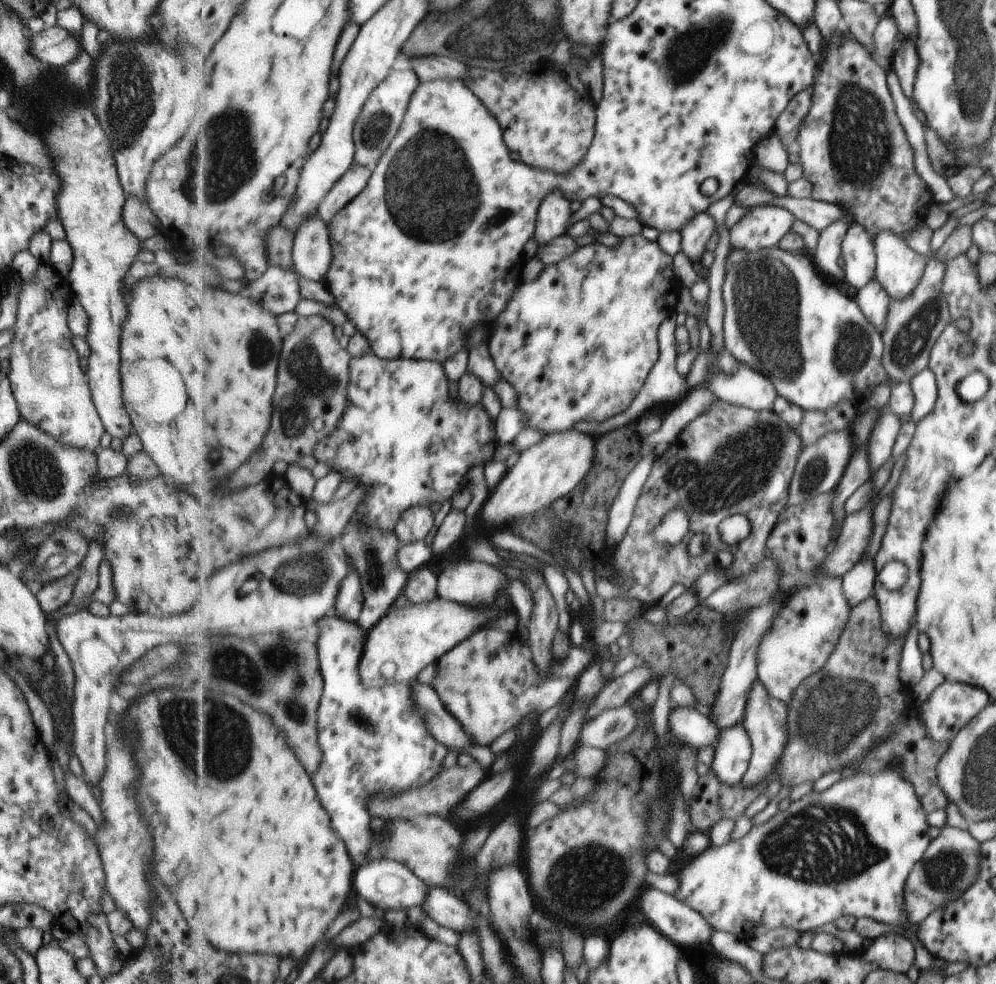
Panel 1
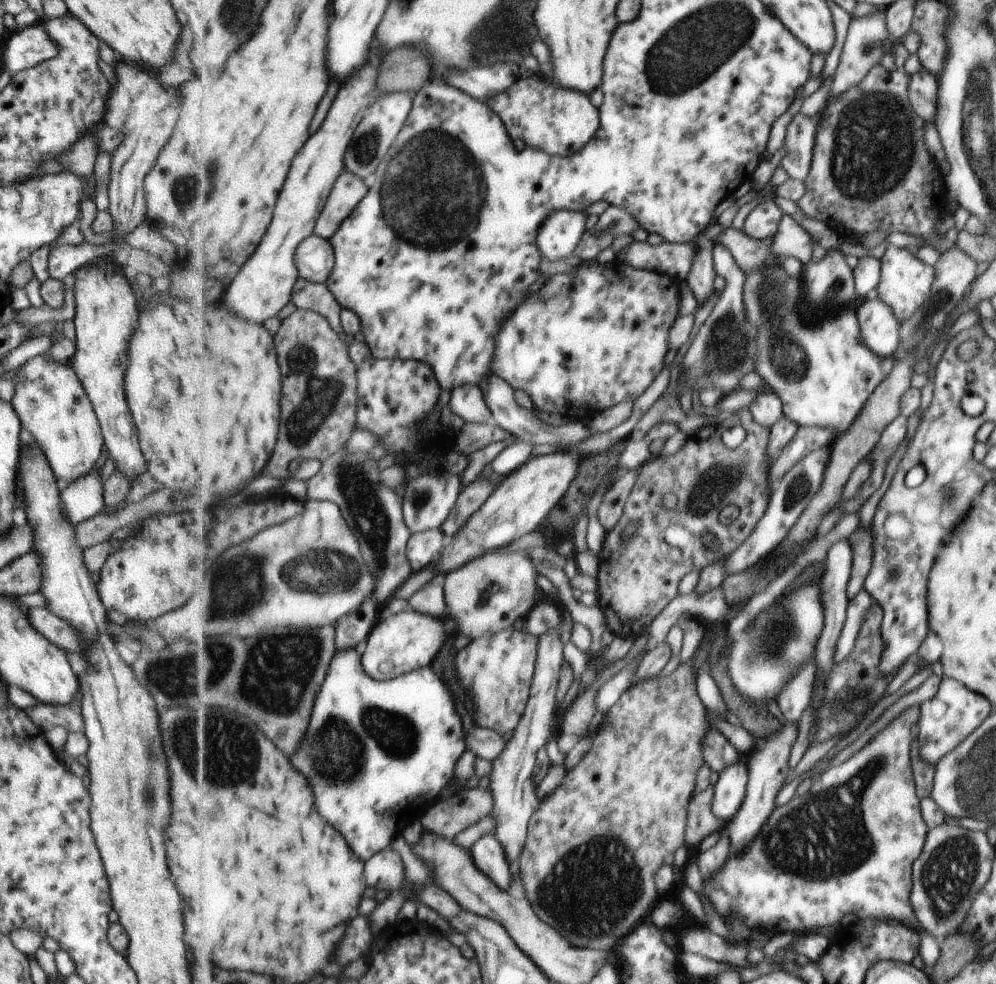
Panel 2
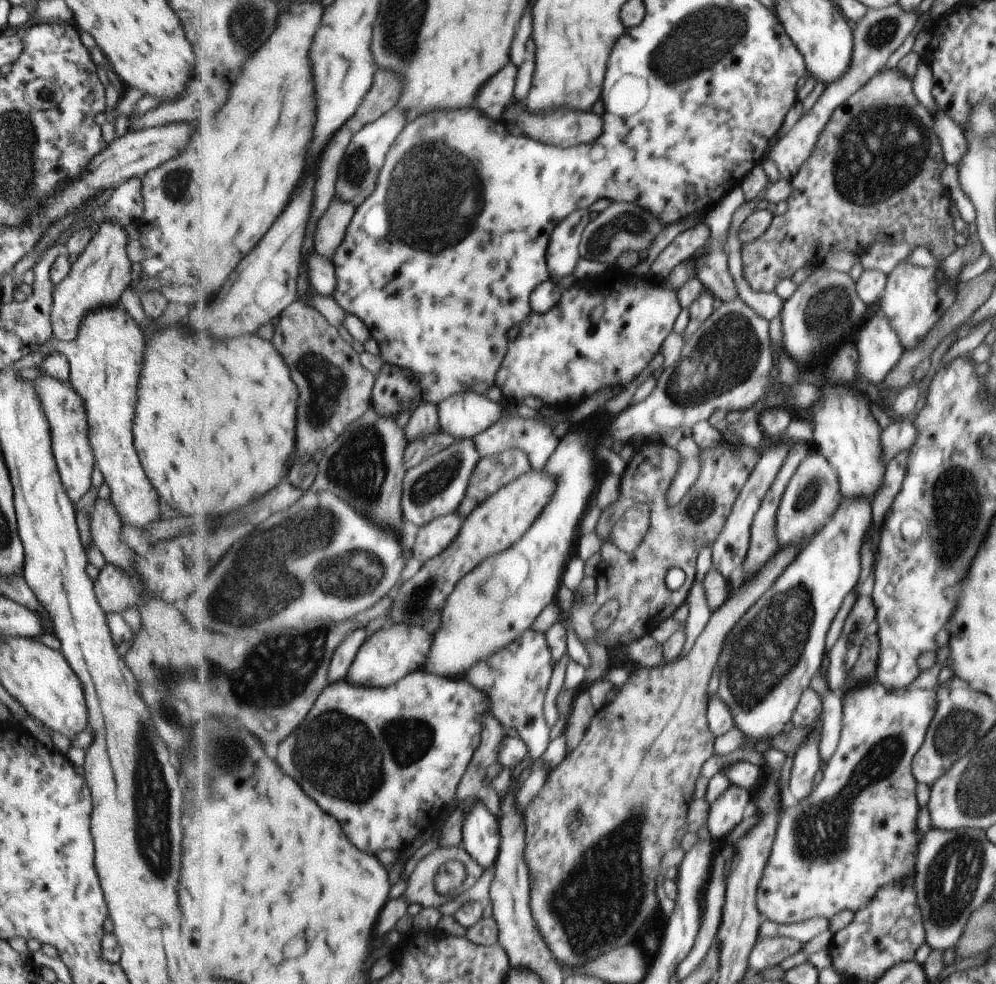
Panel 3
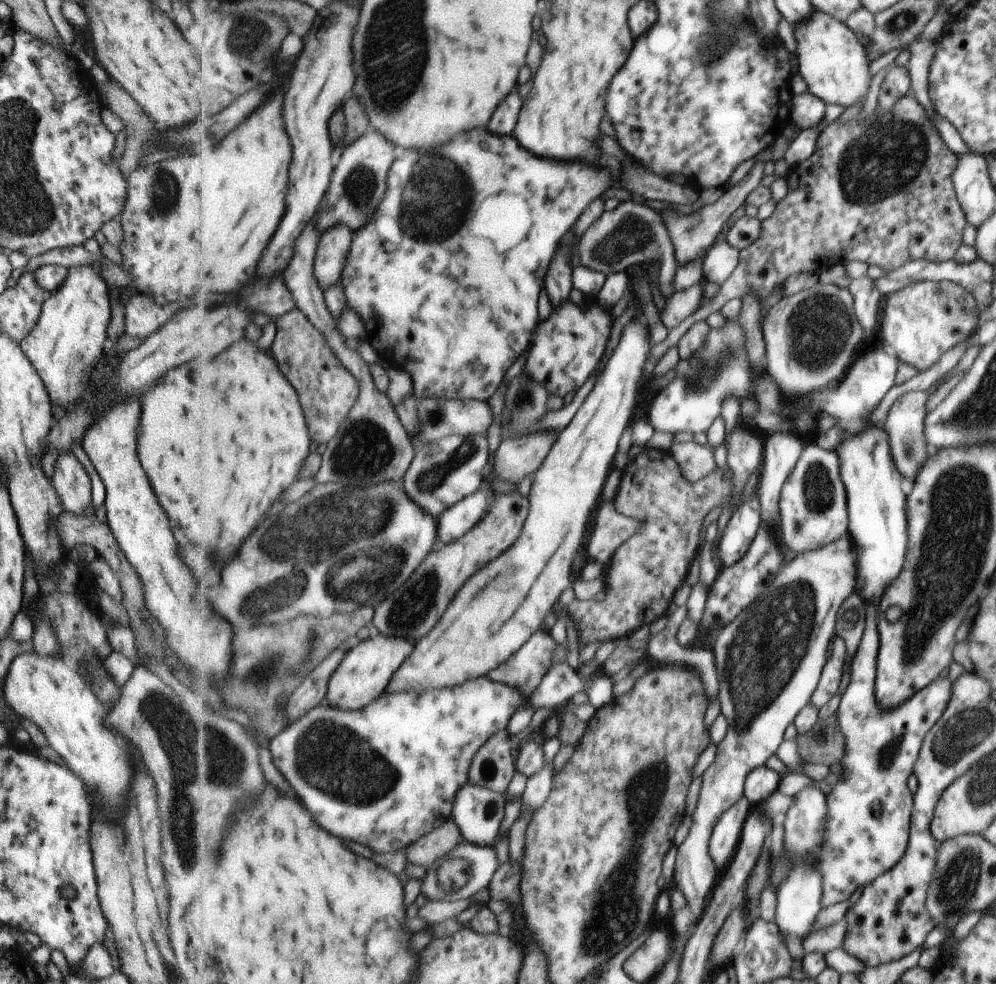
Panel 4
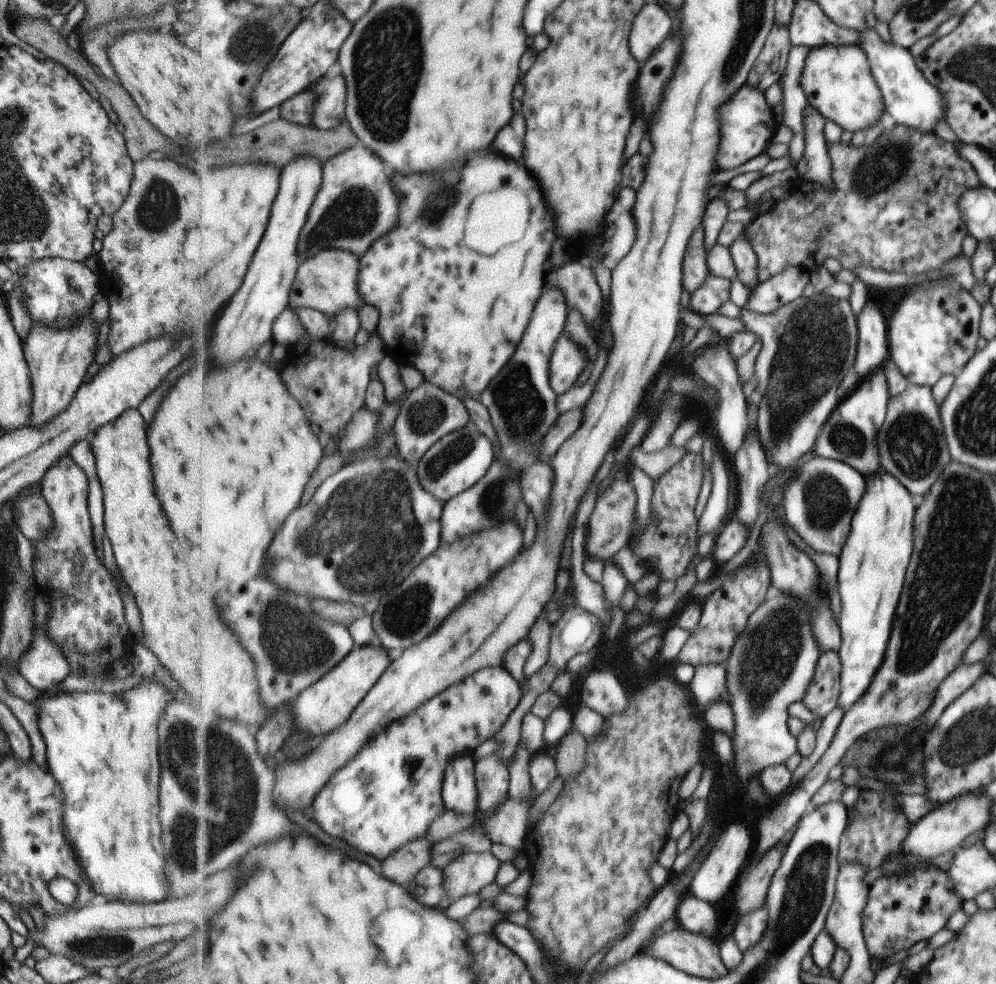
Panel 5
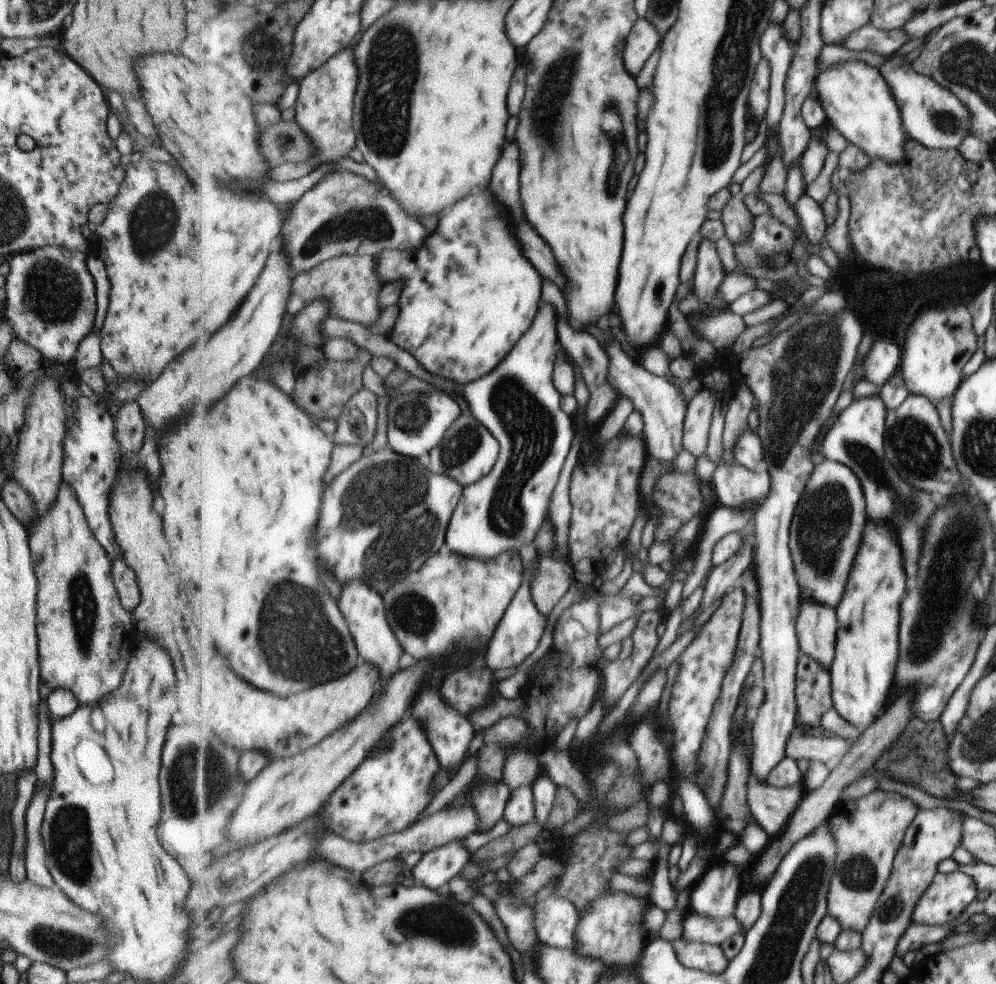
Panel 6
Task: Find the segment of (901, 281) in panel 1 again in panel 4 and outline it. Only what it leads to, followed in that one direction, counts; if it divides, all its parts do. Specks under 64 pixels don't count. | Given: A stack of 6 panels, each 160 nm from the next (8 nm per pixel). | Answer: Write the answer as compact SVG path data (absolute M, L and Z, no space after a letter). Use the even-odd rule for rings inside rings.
M949 281L912 282L893 291L885 298L885 306L883 306L881 322L879 322L880 342L888 344L903 362L916 366L918 372L924 371L936 363L945 351L955 347L958 342L973 334L975 320L978 320L978 310L969 290Z

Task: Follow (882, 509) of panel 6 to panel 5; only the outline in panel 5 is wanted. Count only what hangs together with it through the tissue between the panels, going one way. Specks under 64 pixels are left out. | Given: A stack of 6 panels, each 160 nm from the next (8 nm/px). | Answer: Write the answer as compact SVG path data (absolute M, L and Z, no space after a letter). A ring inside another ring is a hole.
M883 369L871 372L867 378L860 379L856 388L841 402L841 408L833 412L832 418L825 424L815 447L818 457L845 462L857 469L862 477L871 476L871 472L880 469L880 454L878 453L875 436L884 422L885 404L888 393L888 384L885 384Z

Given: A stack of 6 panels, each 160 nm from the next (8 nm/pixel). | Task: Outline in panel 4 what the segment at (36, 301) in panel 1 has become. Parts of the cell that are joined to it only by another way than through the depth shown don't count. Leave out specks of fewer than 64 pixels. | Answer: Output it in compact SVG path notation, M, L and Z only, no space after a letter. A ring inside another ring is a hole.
M70 452L59 453L53 474L49 478L62 509L74 515L83 514L83 509L91 500L91 487L89 476L77 458Z

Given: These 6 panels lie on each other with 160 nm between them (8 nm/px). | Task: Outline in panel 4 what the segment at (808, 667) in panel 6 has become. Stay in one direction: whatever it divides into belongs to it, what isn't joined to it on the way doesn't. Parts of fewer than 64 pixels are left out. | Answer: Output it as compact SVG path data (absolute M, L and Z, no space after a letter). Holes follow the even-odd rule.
M835 634L832 638L832 655L825 665L820 686L812 696L812 703L819 708L823 708L839 692L841 678L845 673L845 656L847 656L845 640Z

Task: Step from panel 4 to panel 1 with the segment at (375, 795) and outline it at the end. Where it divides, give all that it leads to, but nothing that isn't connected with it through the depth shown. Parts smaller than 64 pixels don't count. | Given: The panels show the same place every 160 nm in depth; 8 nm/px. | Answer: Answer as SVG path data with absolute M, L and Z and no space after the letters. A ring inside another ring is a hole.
M327 615L318 622L320 628L315 643L318 648L320 667L324 676L324 694L319 708L321 720L321 748L325 748L325 764L321 764L321 772L313 776L317 780L317 792L321 792L321 802L329 808L329 816L333 816L333 828L337 834L349 844L349 852L353 852L353 862L359 867L367 862L369 849L373 848L374 834L372 816L367 810L367 800L377 792L393 794L409 788L417 788L433 780L441 764L447 756L447 746L437 742L425 724L419 718L417 708L413 708L412 696L409 696L409 683L389 683L382 687L366 687L360 679L360 662L364 656L367 633L361 626L347 620L341 615Z

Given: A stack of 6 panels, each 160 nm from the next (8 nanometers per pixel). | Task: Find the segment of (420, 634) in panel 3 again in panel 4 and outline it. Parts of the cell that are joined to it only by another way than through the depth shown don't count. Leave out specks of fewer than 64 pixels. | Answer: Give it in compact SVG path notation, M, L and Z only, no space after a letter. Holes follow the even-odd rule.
M372 633L367 639L361 642L353 643L353 648L346 654L342 663L331 677L328 686L328 693L323 705L331 705L340 709L362 709L374 700L377 700L383 693L387 692L387 688L393 680L396 672L400 670L404 662L411 656L415 650L416 642L407 637L398 637L393 635L385 636L383 633Z

